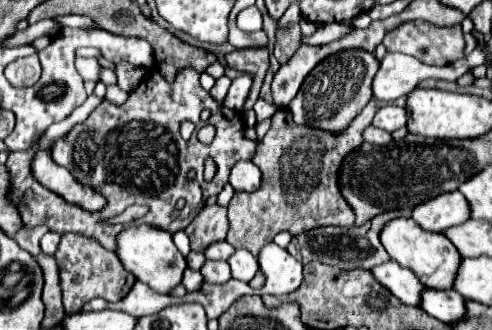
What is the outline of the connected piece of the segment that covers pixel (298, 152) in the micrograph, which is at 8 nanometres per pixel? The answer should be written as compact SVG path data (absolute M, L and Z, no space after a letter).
M376 96L370 98L366 108L348 126L344 136L328 136L326 132L312 132L312 128L292 124L292 116L286 108L280 108L272 116L272 126L260 140L252 162L262 170L262 186L254 194L238 192L228 206L230 230L226 242L234 248L246 248L254 256L262 246L270 244L278 232L290 232L298 236L320 226L354 226L354 212L340 192L340 168L344 158L356 150L362 140L362 130L372 124L378 110Z

